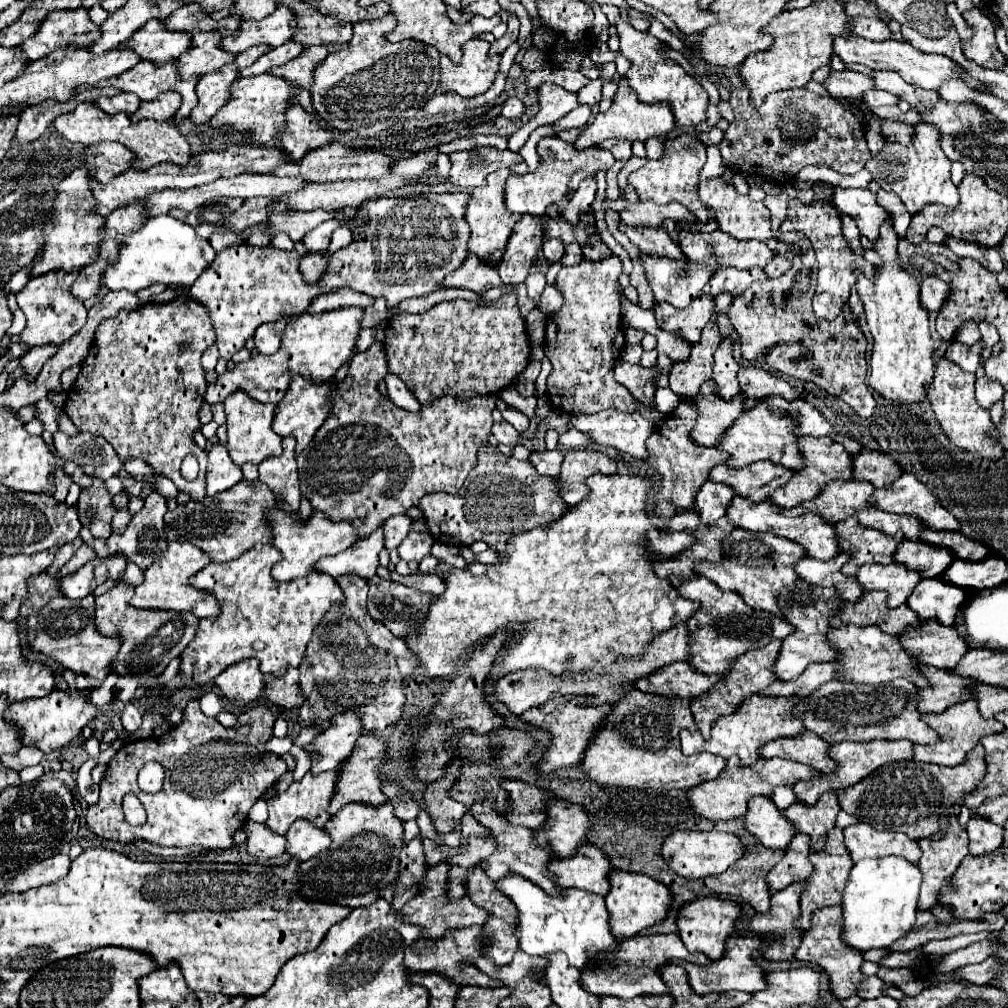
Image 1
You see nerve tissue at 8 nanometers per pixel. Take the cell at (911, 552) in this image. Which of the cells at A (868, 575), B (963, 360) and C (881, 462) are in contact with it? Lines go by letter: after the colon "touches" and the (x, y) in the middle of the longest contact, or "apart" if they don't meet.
A: touches (908, 567)
B: apart
C: apart

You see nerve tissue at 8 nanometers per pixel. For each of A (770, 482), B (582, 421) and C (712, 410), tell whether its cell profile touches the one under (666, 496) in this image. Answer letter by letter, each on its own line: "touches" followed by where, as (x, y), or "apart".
A: touches (714, 467)
B: touches (648, 444)
C: touches (695, 424)

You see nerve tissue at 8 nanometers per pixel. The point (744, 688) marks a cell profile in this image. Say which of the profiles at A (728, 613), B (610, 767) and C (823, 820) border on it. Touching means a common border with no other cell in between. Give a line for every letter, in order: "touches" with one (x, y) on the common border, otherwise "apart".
A: touches (745, 654)
B: touches (693, 716)
C: apart

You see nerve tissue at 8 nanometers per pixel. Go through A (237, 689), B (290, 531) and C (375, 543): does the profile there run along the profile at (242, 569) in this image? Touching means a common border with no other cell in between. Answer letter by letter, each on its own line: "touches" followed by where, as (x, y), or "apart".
A: touches (240, 661)
B: touches (280, 561)
C: touches (327, 573)

